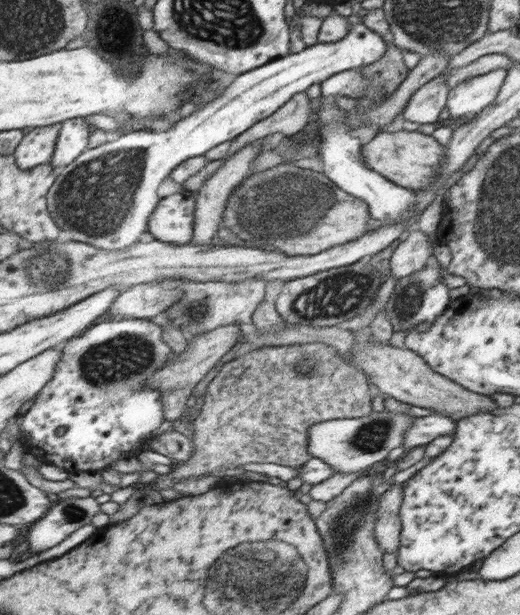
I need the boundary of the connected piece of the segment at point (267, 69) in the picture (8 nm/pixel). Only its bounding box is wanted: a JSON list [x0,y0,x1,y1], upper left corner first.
[46,22,385,250]

